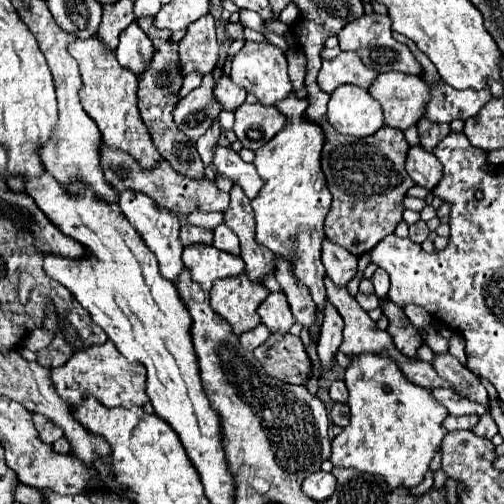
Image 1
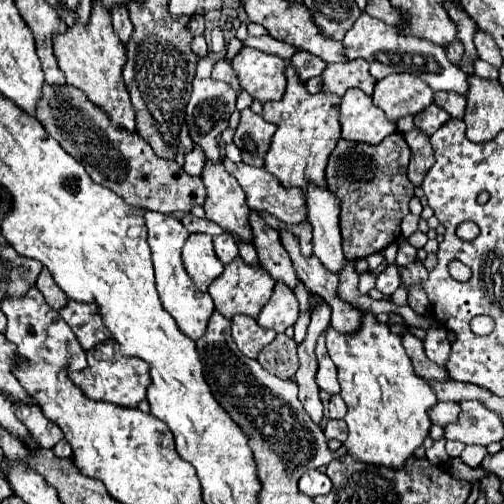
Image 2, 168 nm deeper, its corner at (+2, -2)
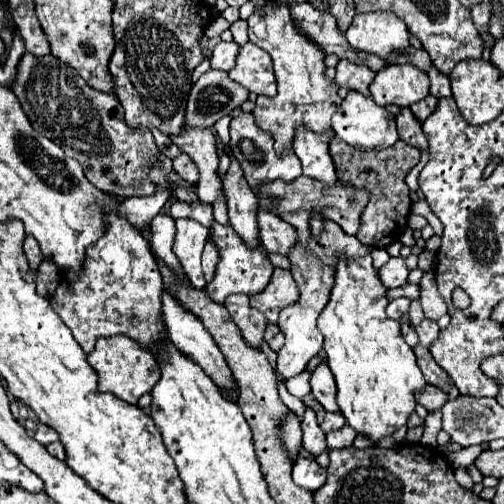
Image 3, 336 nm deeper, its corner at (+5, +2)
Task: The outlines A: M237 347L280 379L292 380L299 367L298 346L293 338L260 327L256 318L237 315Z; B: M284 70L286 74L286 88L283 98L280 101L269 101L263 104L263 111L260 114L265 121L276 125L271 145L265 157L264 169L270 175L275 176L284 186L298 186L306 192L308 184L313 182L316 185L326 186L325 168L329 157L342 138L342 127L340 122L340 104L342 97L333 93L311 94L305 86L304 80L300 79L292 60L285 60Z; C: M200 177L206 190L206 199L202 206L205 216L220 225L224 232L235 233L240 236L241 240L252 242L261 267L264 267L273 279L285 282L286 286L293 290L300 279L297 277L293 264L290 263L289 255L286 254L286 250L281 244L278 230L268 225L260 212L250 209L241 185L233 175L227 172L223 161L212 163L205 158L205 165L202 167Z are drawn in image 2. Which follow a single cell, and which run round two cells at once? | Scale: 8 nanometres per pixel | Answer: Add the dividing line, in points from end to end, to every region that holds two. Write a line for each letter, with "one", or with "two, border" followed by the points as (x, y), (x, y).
A: two, border (278, 334), (258, 353), (256, 358)
B: one
C: two, border (250, 209), (248, 211), (248, 225), (252, 241)

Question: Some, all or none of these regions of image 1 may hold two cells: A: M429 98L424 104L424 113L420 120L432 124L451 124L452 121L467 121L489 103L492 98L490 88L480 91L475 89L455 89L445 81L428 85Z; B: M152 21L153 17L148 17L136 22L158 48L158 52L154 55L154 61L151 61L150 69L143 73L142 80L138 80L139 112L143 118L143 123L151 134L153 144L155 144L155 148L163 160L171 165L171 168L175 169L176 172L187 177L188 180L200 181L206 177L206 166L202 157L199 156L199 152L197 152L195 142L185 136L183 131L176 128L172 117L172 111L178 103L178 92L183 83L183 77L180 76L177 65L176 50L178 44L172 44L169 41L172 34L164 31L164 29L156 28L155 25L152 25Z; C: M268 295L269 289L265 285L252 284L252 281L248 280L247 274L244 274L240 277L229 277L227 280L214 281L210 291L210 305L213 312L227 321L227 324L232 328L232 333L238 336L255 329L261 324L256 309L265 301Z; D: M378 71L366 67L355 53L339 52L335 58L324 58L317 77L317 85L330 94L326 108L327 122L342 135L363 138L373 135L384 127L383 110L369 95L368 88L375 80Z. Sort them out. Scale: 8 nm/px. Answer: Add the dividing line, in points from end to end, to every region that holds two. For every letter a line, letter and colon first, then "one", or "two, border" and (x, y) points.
A: one
B: one
C: one
D: two, border (367, 89), (351, 82), (345, 82), (338, 84), (329, 93)

